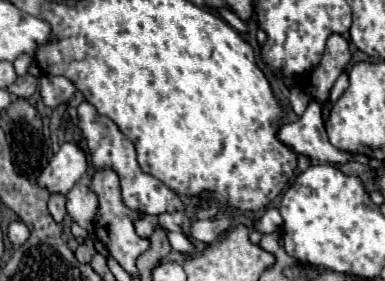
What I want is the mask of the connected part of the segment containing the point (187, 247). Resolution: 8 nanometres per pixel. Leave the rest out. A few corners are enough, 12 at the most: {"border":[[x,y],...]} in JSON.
{"border":[[168,232],[172,250],[188,256],[196,246],[184,232]]}

